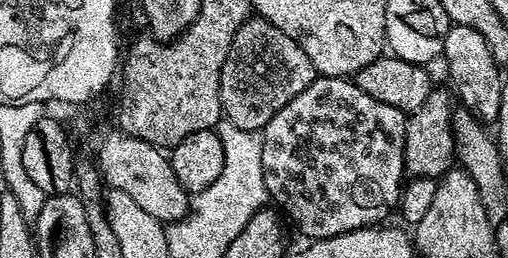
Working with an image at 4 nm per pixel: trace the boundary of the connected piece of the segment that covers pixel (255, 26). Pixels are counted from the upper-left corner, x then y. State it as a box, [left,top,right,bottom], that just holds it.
[220,17,316,132]

